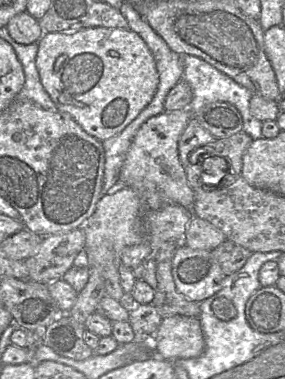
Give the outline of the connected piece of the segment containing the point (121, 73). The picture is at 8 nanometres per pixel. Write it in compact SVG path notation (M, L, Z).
M88 27L44 33L37 44L36 67L41 83L56 109L67 113L85 132L100 141L120 133L156 93L159 76L155 59L142 37L129 28Z

